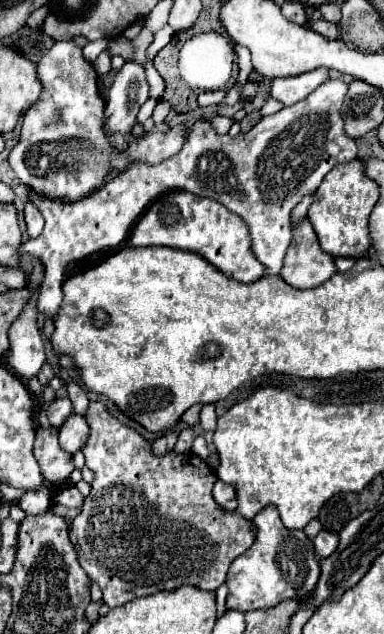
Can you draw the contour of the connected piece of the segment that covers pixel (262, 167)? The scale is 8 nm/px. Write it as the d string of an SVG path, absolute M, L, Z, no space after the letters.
M330 79L304 101L284 107L276 115L264 117L248 133L238 133L236 137L216 135L208 121L196 121L178 155L156 167L132 165L126 173L114 177L102 189L78 203L58 203L28 187L28 201L40 209L46 225L40 237L30 239L18 249L18 259L36 257L46 267L36 299L38 315L54 319L60 311L64 297L62 281L68 263L102 249L118 247L148 203L178 189L216 199L228 211L240 215L248 225L252 253L270 269L272 275L278 275L292 239L288 221L292 209L306 193L318 189L324 175L334 165L354 161L358 155L356 141L344 133L344 121L340 117L346 91L346 81Z

